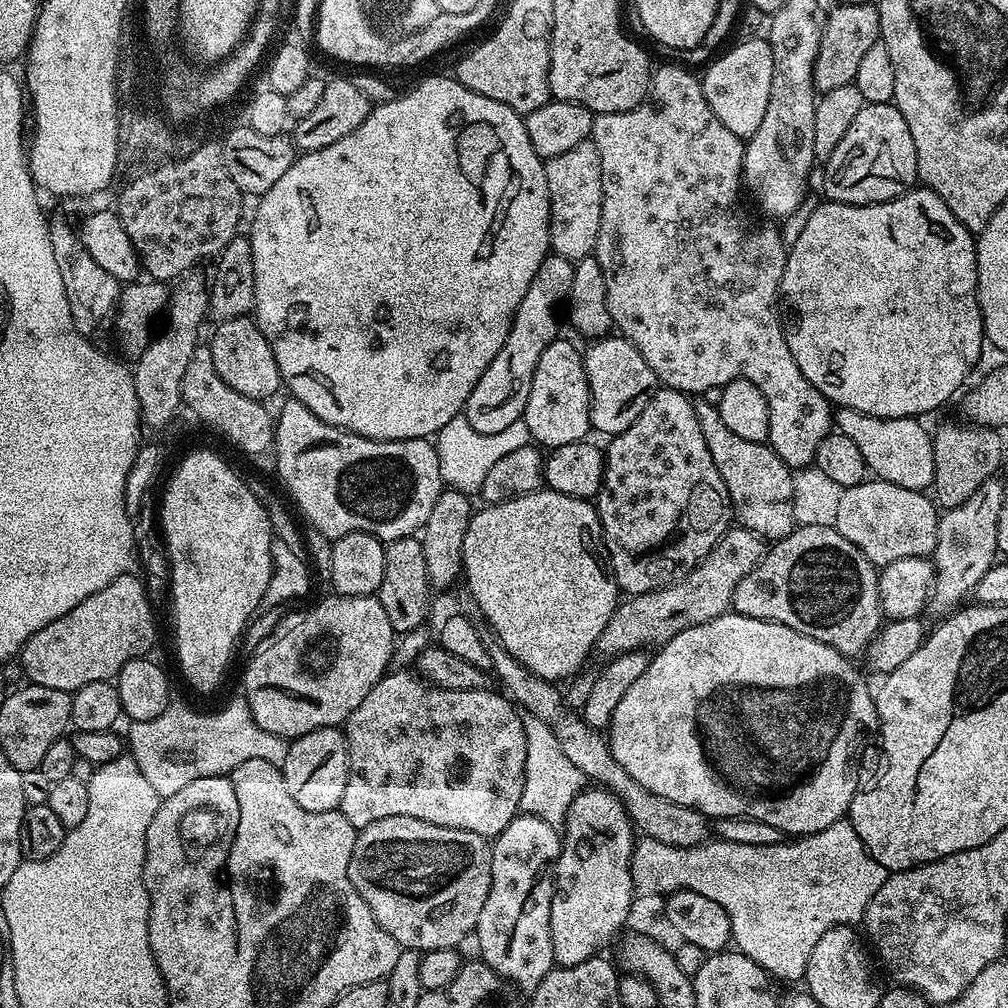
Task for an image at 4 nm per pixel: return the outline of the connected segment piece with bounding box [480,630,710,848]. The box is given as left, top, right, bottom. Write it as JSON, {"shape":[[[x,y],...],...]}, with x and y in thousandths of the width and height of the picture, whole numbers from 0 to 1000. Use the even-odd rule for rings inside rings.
{"shape":[[[487,625],[477,626],[478,638],[482,640],[482,649],[486,649],[488,658],[487,666],[492,667],[496,674],[495,686],[503,690],[513,703],[525,706],[529,710],[542,716],[551,732],[557,740],[557,746],[568,756],[569,760],[577,766],[588,779],[596,780],[614,791],[623,810],[627,813],[628,820],[636,830],[644,829],[661,839],[670,841],[684,841],[699,836],[704,829],[703,811],[697,810],[692,804],[685,800],[677,800],[673,796],[665,796],[665,792],[657,792],[641,780],[633,780],[617,760],[609,752],[603,735],[597,729],[596,723],[587,722],[579,714],[578,709],[570,702],[563,702],[560,699],[559,686],[549,676],[539,675],[534,669],[530,669],[498,637]],[[553,683],[553,684],[552,684]],[[703,825],[703,826],[702,826]]]}

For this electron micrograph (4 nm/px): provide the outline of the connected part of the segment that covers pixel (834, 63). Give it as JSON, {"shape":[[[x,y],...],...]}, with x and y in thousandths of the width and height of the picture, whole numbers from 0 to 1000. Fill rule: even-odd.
{"shape":[[[868,3],[865,4],[833,4],[826,12],[822,11],[817,17],[815,42],[812,46],[812,58],[808,62],[808,85],[811,92],[816,93],[823,89],[831,89],[831,85],[839,85],[848,80],[851,65],[855,57],[863,51],[873,40],[873,10]]]}

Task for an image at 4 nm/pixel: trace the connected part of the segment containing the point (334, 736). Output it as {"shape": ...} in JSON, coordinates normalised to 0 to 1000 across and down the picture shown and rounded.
{"shape":[[[336,721],[316,722],[308,724],[308,728],[300,728],[289,735],[286,747],[280,759],[284,772],[284,781],[288,783],[288,792],[300,800],[300,804],[313,806],[332,806],[339,796],[339,787],[343,785],[343,772],[345,771],[345,732]]]}

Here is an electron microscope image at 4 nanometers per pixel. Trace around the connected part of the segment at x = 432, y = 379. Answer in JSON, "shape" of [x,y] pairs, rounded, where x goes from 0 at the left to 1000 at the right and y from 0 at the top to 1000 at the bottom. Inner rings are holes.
{"shape":[[[447,74],[444,75],[423,76],[414,87],[407,88],[402,95],[397,93],[390,99],[374,102],[359,121],[359,125],[355,125],[355,129],[347,129],[347,133],[343,133],[343,137],[335,137],[335,141],[327,141],[327,145],[319,145],[319,149],[295,154],[288,169],[284,169],[284,173],[280,173],[280,177],[276,177],[276,181],[272,181],[272,185],[268,185],[268,188],[264,188],[262,193],[257,195],[255,202],[258,203],[255,204],[254,211],[250,214],[248,237],[250,255],[252,256],[252,300],[254,301],[252,316],[260,327],[264,339],[268,339],[268,347],[272,347],[272,357],[276,359],[281,384],[287,385],[290,388],[287,390],[293,396],[299,397],[312,412],[319,415],[319,419],[323,419],[327,423],[335,423],[339,427],[362,433],[368,437],[429,435],[438,427],[438,423],[442,423],[442,419],[446,419],[446,415],[459,410],[460,401],[466,395],[466,387],[470,387],[470,383],[474,383],[474,375],[478,375],[478,371],[482,371],[482,363],[486,363],[486,359],[490,359],[494,347],[498,347],[498,339],[502,339],[502,331],[506,331],[508,316],[526,284],[526,280],[530,280],[530,272],[534,272],[538,260],[546,253],[546,192],[542,185],[541,160],[536,158],[530,145],[526,145],[526,133],[522,133],[522,125],[517,112],[506,109],[506,105],[502,105],[498,101],[490,101],[490,97],[470,93],[470,89],[458,85],[456,80]]]}

